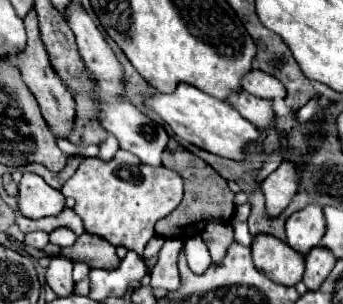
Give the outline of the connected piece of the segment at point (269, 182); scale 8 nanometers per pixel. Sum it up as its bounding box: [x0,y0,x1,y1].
[262,162,298,216]

